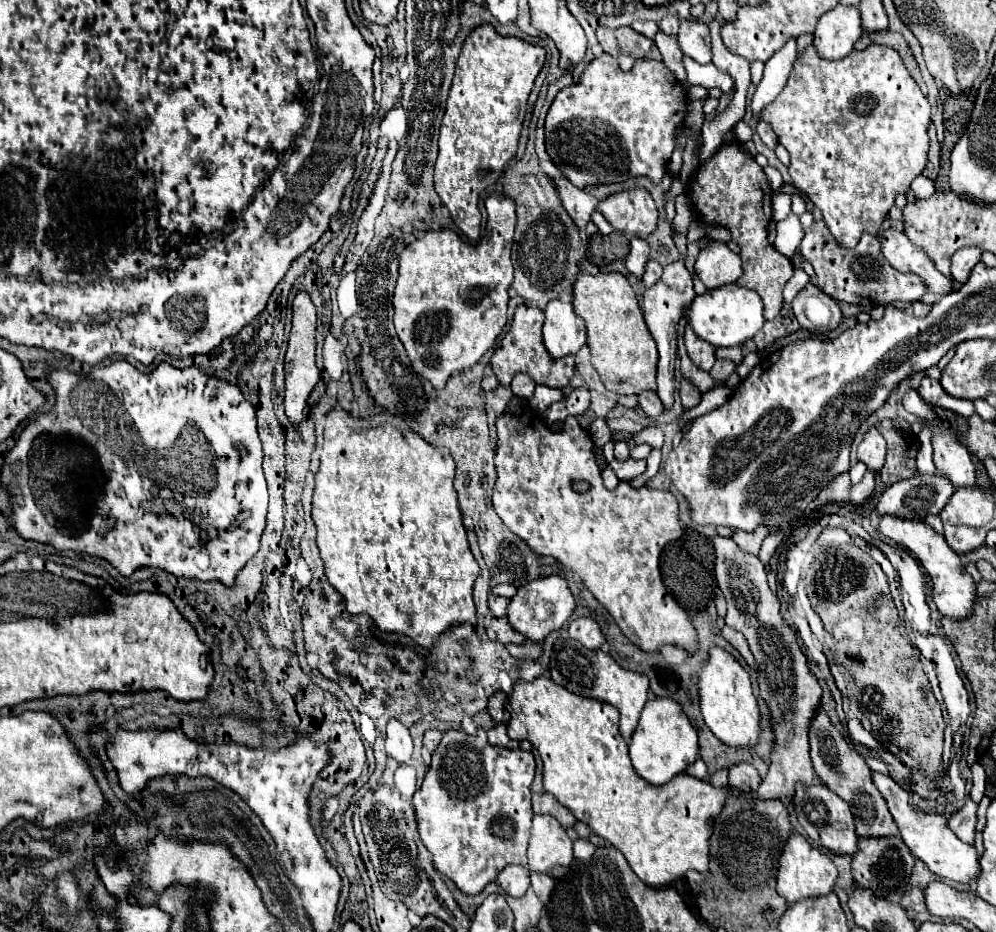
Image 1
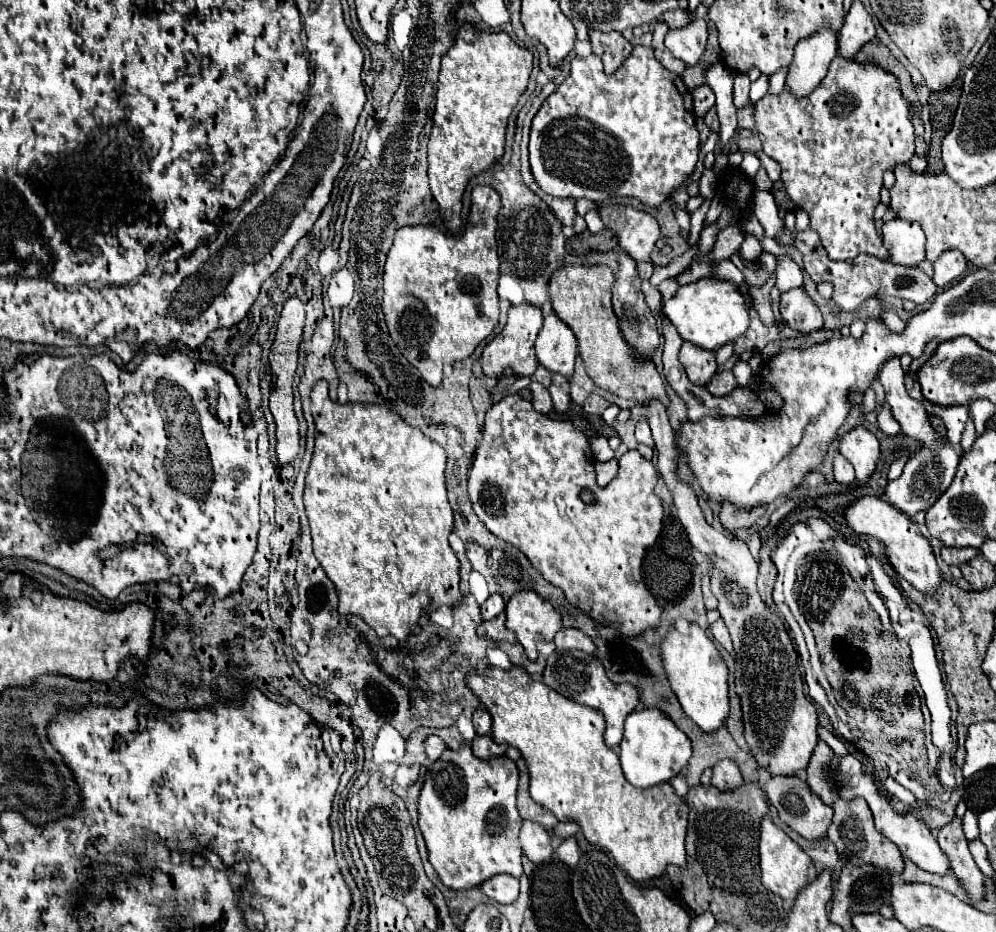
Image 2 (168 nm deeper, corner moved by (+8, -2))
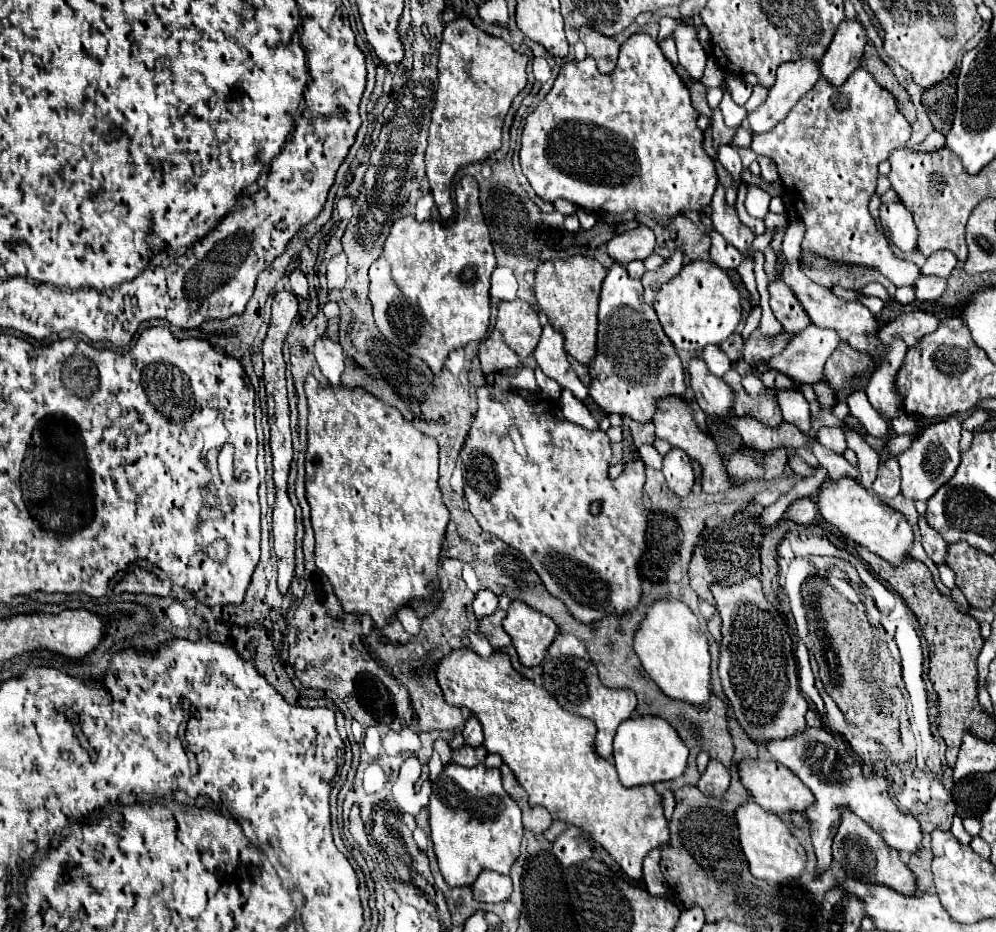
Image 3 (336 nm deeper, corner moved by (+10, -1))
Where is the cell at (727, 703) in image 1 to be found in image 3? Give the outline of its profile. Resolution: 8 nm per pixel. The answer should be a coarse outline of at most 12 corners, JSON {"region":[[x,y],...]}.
{"region":[[656,600],[634,652],[670,698],[708,704],[710,652],[680,600]]}

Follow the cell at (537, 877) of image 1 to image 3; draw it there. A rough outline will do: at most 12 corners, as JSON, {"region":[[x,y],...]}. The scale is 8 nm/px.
{"region":[[448,764],[430,838],[448,886],[500,874],[524,826],[498,768]]}

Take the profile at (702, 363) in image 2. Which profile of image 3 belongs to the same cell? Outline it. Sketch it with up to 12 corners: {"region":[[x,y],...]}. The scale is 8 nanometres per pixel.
{"region":[[690,362],[694,400],[708,416],[728,416],[736,396],[710,374]]}

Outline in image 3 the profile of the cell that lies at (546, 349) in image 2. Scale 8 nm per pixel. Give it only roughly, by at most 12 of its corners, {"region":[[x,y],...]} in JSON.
{"region":[[550,324],[534,350],[542,372],[578,400],[588,388],[572,370],[564,338]]}

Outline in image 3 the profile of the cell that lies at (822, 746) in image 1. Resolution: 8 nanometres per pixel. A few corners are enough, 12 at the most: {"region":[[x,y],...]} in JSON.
{"region":[[842,814],[832,854],[848,878],[916,894],[916,876],[862,818]]}

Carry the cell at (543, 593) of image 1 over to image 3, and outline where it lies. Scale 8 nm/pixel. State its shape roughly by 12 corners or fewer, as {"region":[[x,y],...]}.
{"region":[[520,600],[504,630],[520,662],[538,666],[558,626]]}

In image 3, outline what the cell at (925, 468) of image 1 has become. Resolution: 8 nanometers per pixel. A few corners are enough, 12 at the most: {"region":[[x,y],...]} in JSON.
{"region":[[896,460],[880,464],[872,488],[878,496],[900,494],[900,466]]}

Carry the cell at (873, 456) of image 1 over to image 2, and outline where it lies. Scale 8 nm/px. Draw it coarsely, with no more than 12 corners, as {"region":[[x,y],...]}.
{"region":[[858,425],[842,437],[840,453],[856,479],[872,477],[880,443]]}

